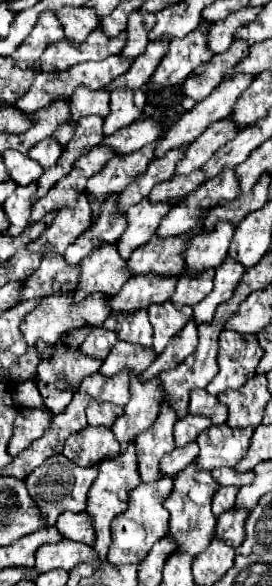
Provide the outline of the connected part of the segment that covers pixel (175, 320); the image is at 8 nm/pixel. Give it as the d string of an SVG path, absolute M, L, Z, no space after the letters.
M170 301L162 305L154 305L148 309L148 319L154 327L154 351L160 355L166 349L166 343L182 331L182 327L192 319L192 309L184 307L182 311L174 309Z

